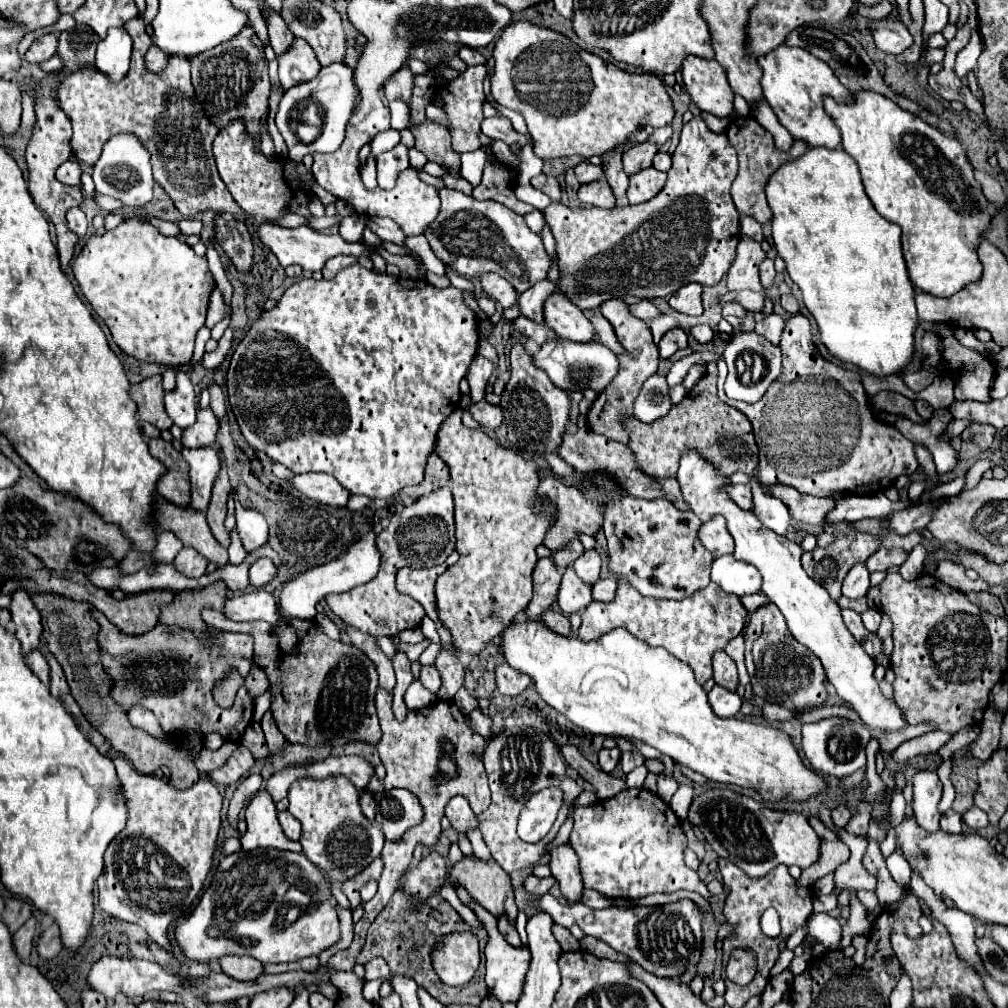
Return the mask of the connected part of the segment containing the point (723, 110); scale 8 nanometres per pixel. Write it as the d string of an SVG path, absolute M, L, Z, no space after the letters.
M687 56L681 66L683 84L699 110L719 118L733 114L733 90L717 60Z

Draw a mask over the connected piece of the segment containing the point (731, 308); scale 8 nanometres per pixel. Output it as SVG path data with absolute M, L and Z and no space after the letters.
M733 300L733 302L725 302L725 304L723 304L723 316L729 316L729 314L731 314L731 316L737 316L737 318L741 318L741 320L745 320L749 312L747 312L739 302Z

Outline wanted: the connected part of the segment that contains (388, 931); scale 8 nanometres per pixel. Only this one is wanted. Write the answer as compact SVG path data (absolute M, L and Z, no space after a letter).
M395 892L391 896L391 902L383 908L383 912L375 918L375 922L369 926L369 932L367 932L367 940L365 940L365 946L361 948L359 956L357 956L357 964L365 964L367 960L375 958L375 956L383 956L391 968L393 974L403 974L403 976L409 976L413 978L419 986L425 986L425 990L441 1000L443 1004L473 1004L473 1006L479 1006L481 1000L489 994L487 986L485 986L485 958L481 958L481 966L477 970L477 974L471 978L469 984L465 986L459 986L459 988L453 988L453 986L447 986L441 982L441 978L435 974L435 968L433 968L433 958L431 958L431 952L435 948L435 942L441 934L433 934L429 932L427 928L433 926L433 924L425 924L427 918L435 918L435 920L447 920L445 916L459 916L451 904L447 900L443 900L439 894L435 894L433 898L429 898L425 904L415 904L409 896L405 896L403 892Z

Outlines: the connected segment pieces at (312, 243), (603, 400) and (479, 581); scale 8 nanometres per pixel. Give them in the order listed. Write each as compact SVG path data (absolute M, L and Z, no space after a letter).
M263 222L259 226L259 238L261 242L265 242L273 254L277 256L277 260L281 262L283 268L291 266L291 264L299 264L305 272L319 272L323 270L325 262L333 256L339 256L339 254L349 254L349 256L371 256L371 254L379 254L387 264L395 264L399 270L405 270L409 272L411 278L417 278L417 264L411 256L393 256L389 254L385 248L381 246L367 246L363 242L345 242L341 236L329 236L329 234L321 234L321 232L315 232L307 226L299 226L299 228L281 228L281 226L273 226L273 224L267 224Z
M605 300L605 304L601 304L599 312L611 322L611 326L615 328L615 334L619 338L619 342L633 354L633 356L619 356L619 374L611 380L611 384L607 386L607 390L593 402L591 410L589 410L589 416L587 416L587 422L589 422L589 428L597 434L603 434L607 436L609 440L617 440L617 442L629 442L629 432L627 428L623 426L623 420L621 418L631 418L633 416L633 404L639 396L639 390L643 386L643 382L657 370L659 366L659 350L657 346L653 344L653 338L651 338L651 330L647 326L647 322L643 322L641 318L633 316L631 314L631 308L625 300Z
M457 408L439 428L439 434L437 434L437 454L441 456L441 460L449 466L451 470L451 492L453 492L453 500L455 500L455 528L457 528L457 552L459 552L459 560L455 566L449 566L445 574L441 574L437 578L437 584L435 584L435 606L437 606L437 614L439 614L439 622L449 630L451 634L451 644L447 648L451 648L455 654L457 652L469 652L471 656L477 656L489 642L493 642L499 634L501 634L501 628L505 624L509 624L509 620L513 620L513 616L517 616L521 610L527 608L531 596L533 596L533 568L537 564L537 554L535 554L535 548L543 542L543 536L547 532L547 528L551 526L551 520L555 516L555 512L547 506L535 506L537 504L537 498L535 498L535 488L539 484L539 478L535 474L535 466L531 462L523 457L523 455L513 450L512 448L503 448L493 438L489 438L483 430L469 430L461 424L461 414L463 414L463 408Z

